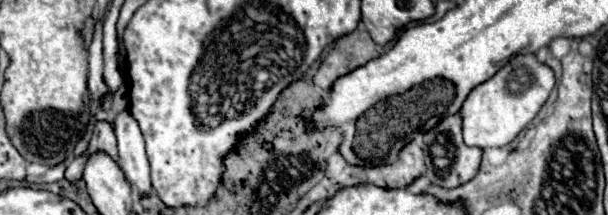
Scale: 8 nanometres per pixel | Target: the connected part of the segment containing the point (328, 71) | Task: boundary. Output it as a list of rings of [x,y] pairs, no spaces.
[[[362,29],[362,35],[358,31],[352,31],[334,43],[334,47],[330,49],[330,53],[314,75],[314,85],[328,91],[336,77],[368,63],[378,55],[378,45],[370,39],[366,29]]]

